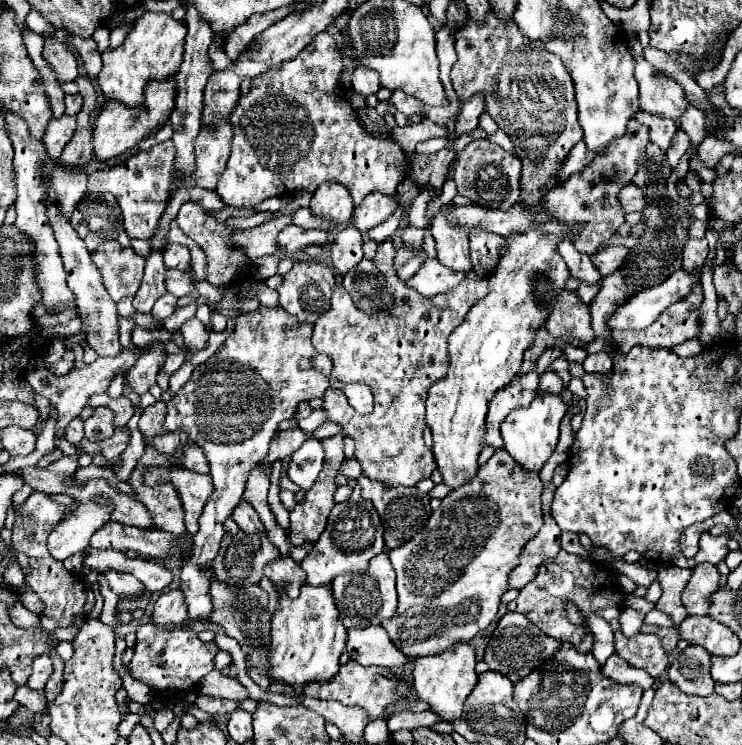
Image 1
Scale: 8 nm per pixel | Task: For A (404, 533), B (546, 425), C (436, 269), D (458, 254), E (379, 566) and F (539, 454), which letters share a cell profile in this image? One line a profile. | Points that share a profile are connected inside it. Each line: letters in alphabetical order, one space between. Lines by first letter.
A
B F
C
D
E

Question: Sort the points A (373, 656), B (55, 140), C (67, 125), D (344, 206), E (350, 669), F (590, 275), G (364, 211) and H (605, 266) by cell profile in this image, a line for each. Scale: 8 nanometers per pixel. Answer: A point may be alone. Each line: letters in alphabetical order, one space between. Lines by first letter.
A
B C
D
E
F
G
H

